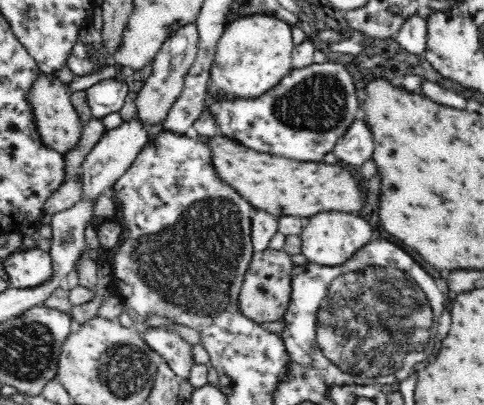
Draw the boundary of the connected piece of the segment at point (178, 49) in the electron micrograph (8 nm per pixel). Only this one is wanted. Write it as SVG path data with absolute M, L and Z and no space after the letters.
M188 22L188 24L184 24L182 28L176 30L171 37L168 37L156 53L156 56L154 56L152 73L148 79L144 80L143 87L135 100L136 115L144 125L164 122L168 111L180 96L186 72L195 61L198 41L199 32L195 22Z

